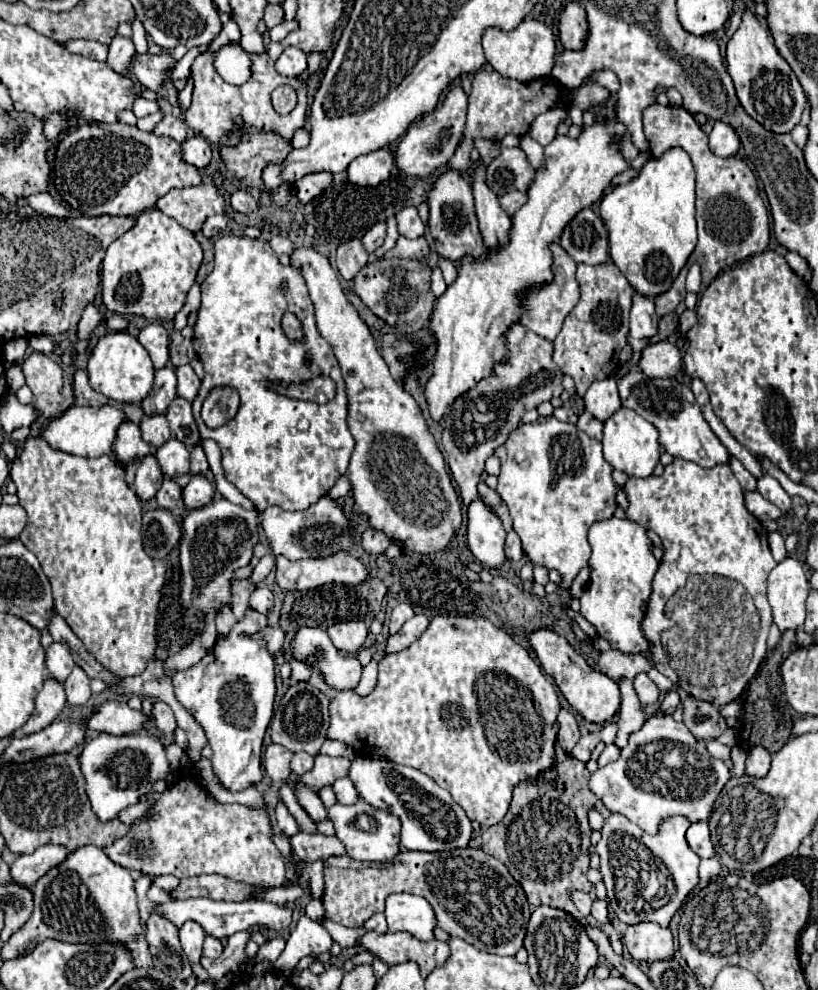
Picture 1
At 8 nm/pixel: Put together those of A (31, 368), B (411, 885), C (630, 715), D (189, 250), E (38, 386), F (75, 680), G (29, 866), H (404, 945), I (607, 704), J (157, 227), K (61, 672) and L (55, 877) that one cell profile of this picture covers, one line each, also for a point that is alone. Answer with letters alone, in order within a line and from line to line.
A E
B
C
D J
F
G
H
I
K
L

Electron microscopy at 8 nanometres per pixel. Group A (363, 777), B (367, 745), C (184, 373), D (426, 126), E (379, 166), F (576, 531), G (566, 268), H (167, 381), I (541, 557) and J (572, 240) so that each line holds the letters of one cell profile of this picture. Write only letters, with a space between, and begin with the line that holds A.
A
B
C
D
E
F I
G
H
J

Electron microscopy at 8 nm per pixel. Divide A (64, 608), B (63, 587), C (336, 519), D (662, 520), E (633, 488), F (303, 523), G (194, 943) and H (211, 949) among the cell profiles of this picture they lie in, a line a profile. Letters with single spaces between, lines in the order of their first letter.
A B
C F
D E
G
H

